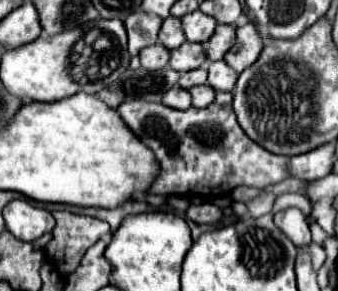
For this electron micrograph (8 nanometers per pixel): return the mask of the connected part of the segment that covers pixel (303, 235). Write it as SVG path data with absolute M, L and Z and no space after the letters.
M287 208L287 210L277 212L275 214L275 224L297 248L303 248L303 246L311 244L311 232L309 232L305 214L301 210Z

